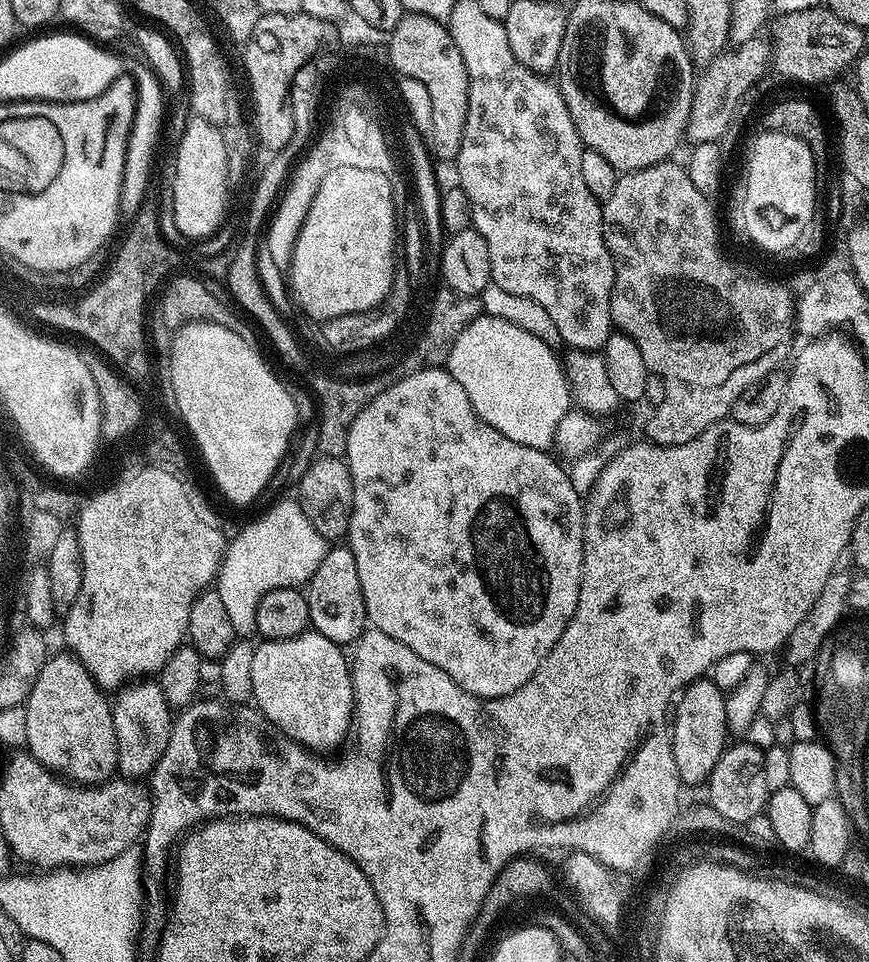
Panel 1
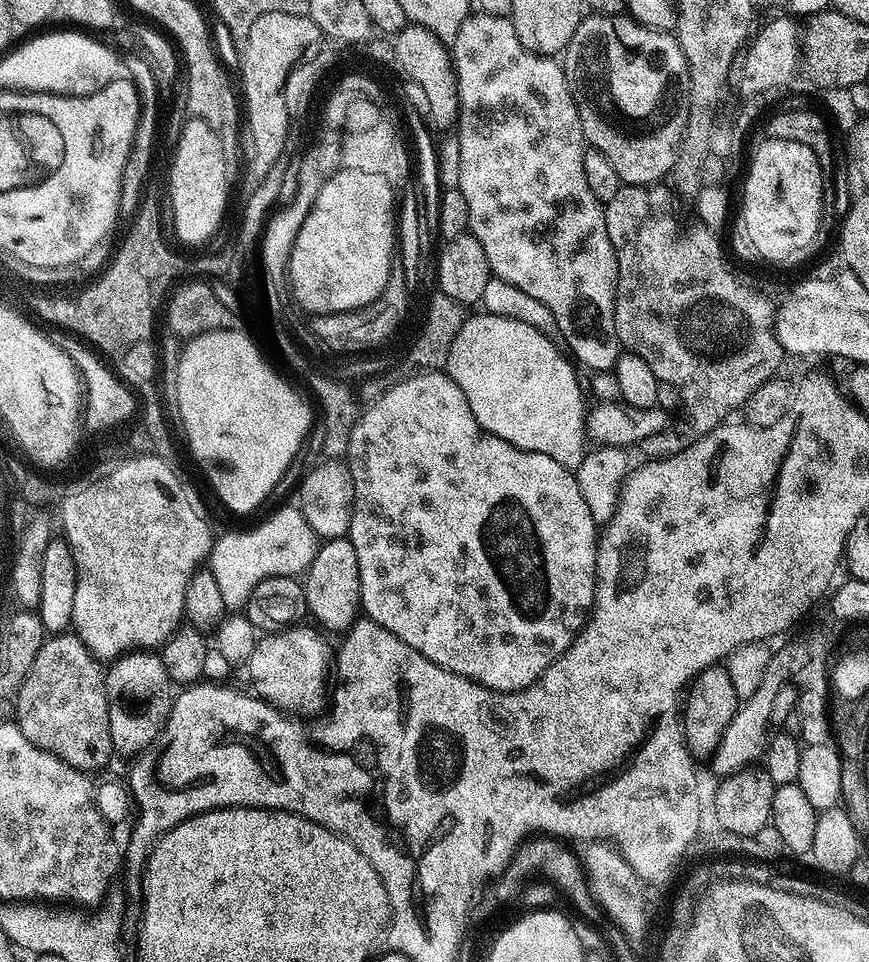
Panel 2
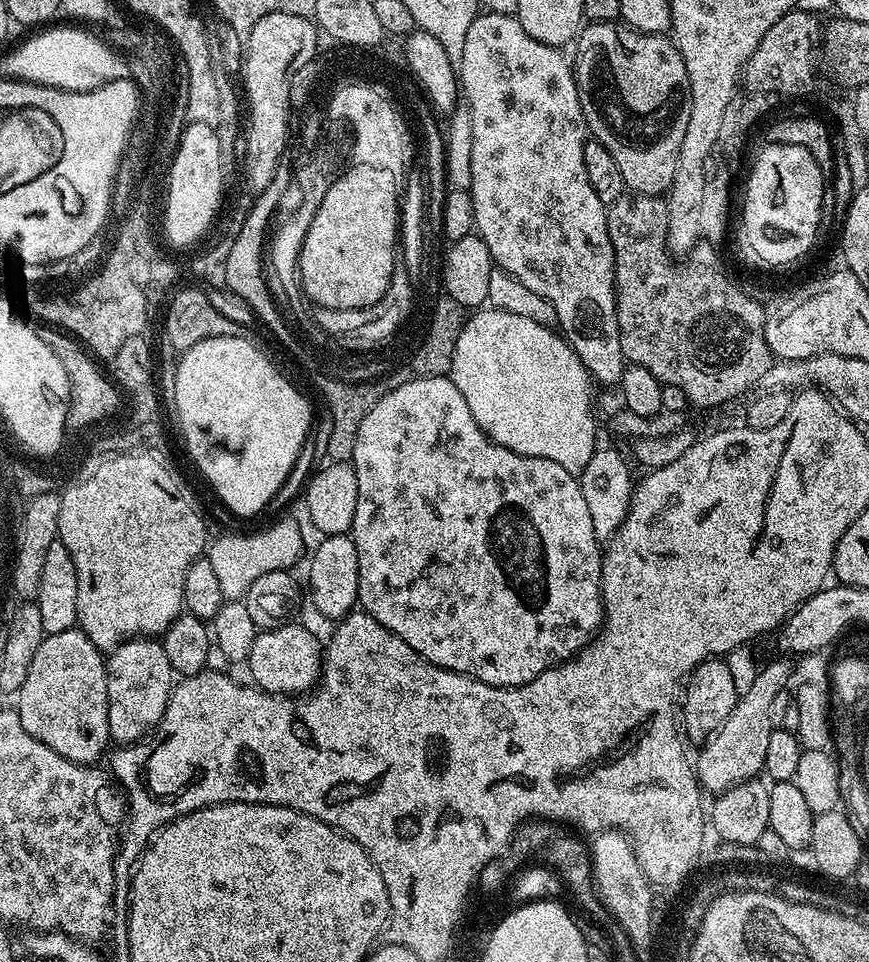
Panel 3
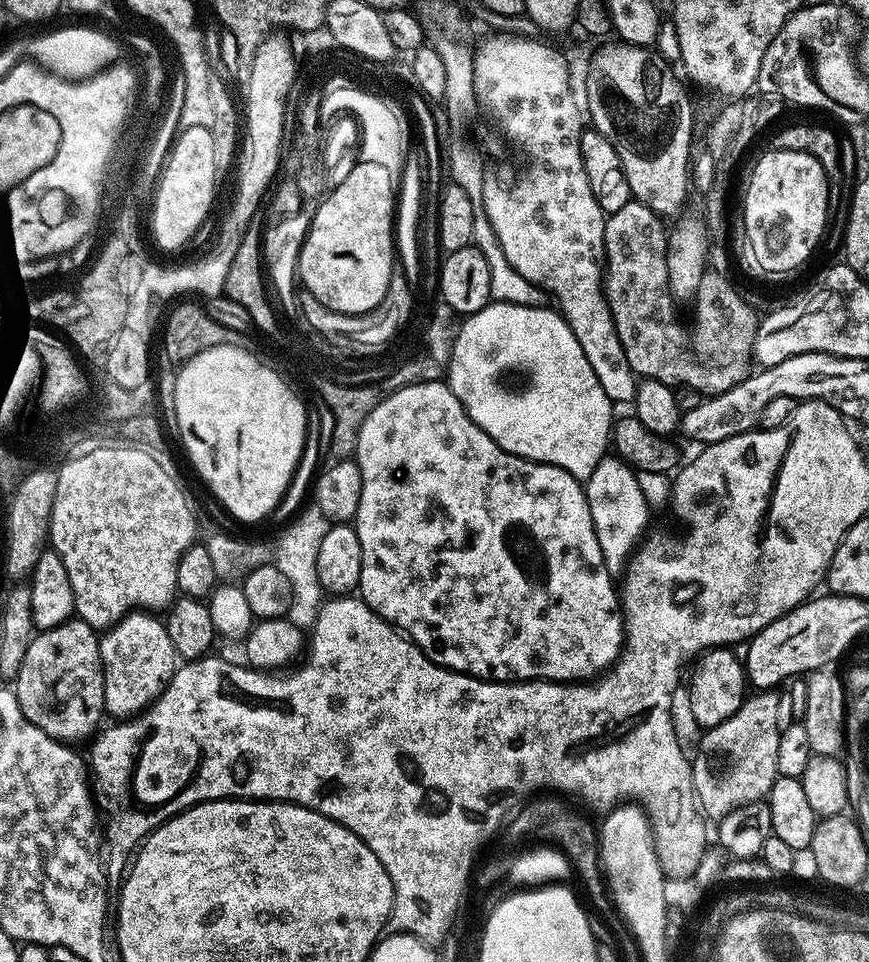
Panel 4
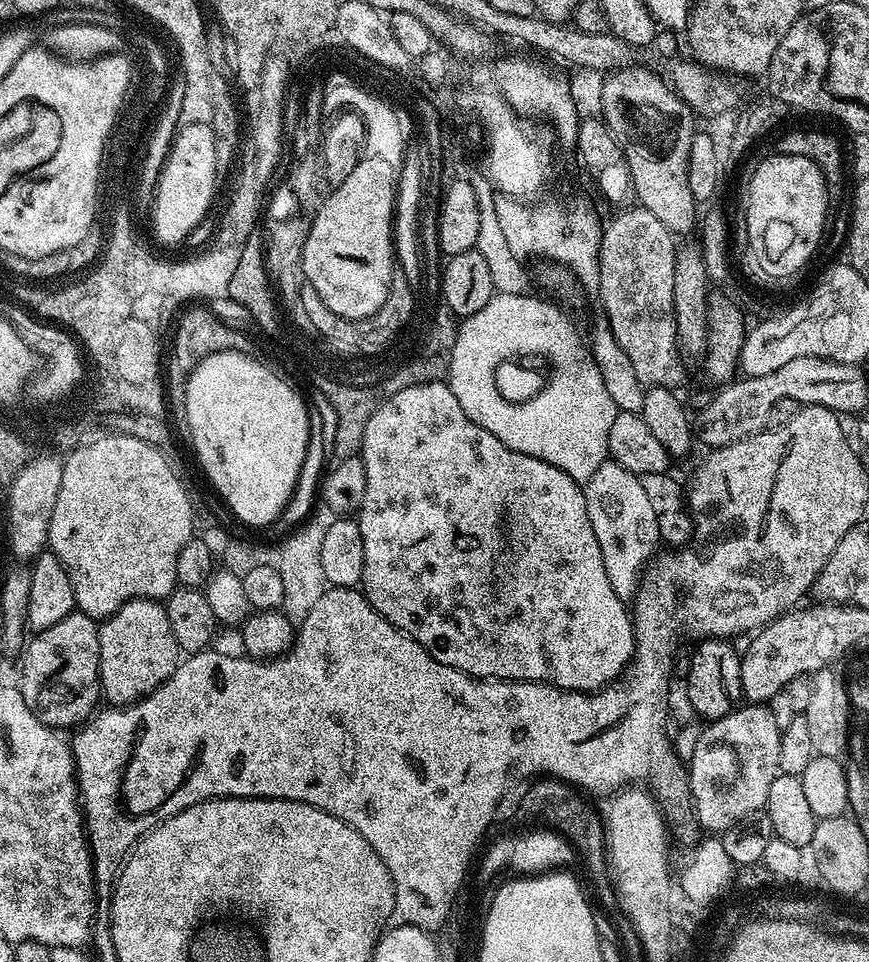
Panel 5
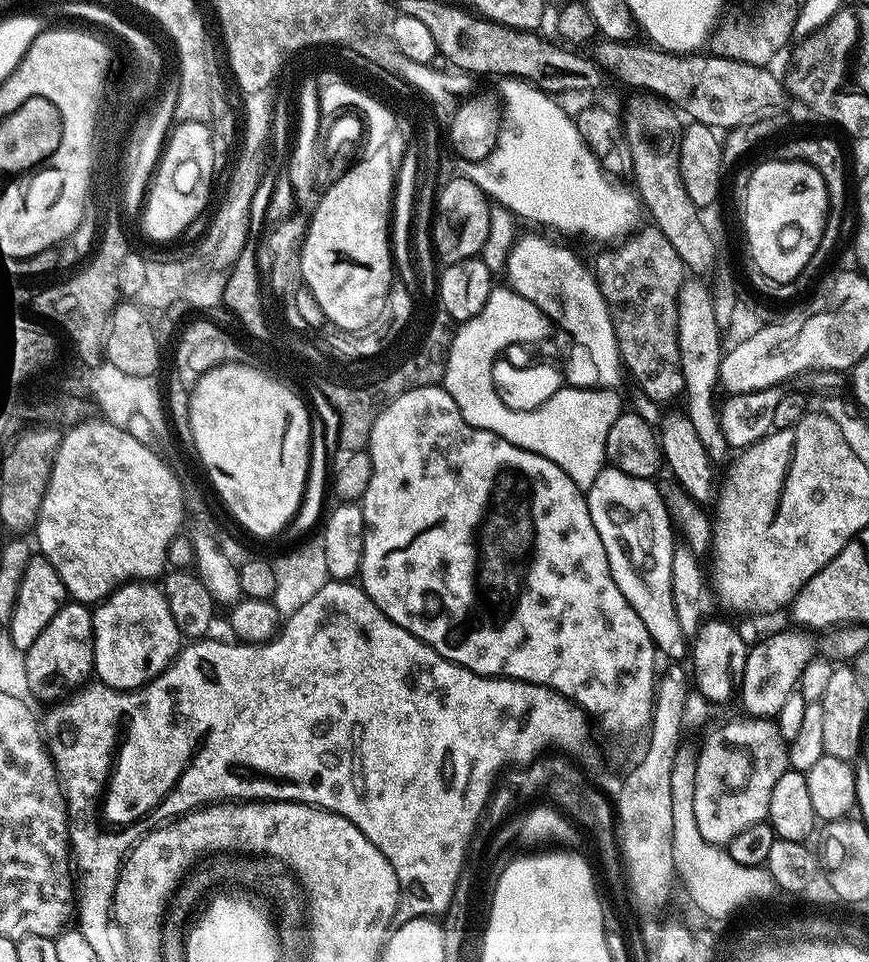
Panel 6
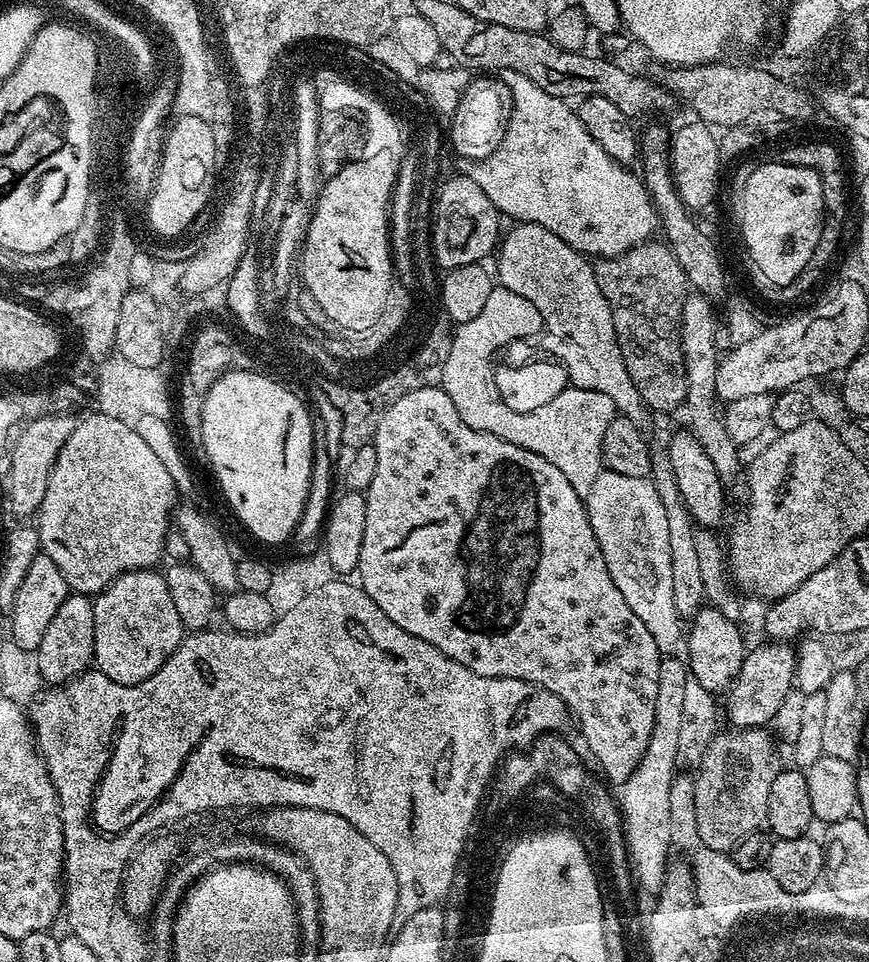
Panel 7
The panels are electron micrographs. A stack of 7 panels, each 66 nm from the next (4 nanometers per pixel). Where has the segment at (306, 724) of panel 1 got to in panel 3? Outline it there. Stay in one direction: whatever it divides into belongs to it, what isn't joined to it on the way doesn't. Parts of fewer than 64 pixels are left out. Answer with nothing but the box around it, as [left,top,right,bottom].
[246,622,322,697]

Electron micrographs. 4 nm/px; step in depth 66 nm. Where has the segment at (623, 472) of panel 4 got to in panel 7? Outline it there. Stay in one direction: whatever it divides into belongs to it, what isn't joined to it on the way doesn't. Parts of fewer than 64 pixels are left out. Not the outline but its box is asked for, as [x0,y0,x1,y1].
[585,470,688,661]

